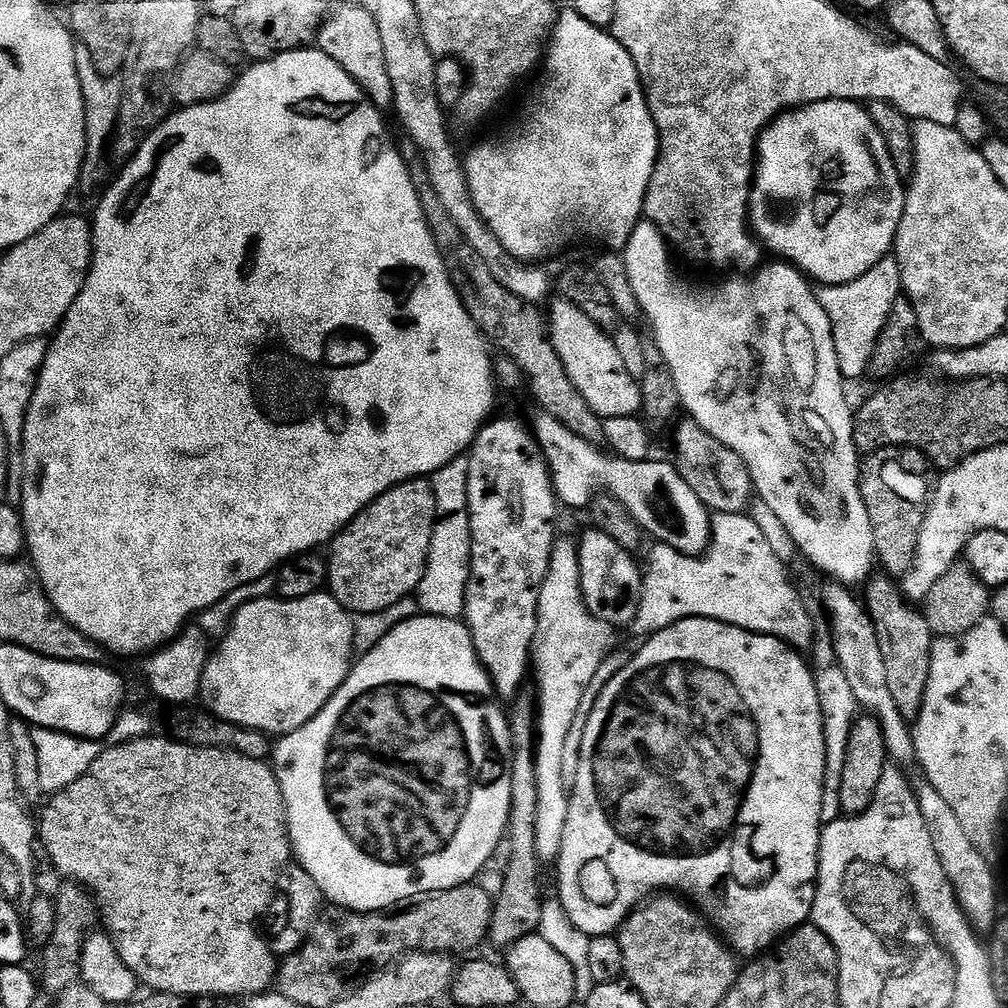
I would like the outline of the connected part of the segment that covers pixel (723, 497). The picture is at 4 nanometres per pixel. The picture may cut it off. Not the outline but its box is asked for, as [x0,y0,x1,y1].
[674,418,754,514]

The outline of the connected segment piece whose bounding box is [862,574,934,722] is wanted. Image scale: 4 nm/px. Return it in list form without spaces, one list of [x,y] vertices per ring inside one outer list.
[[[873,575],[864,590],[862,600],[876,628],[878,646],[882,646],[882,662],[886,662],[886,683],[890,686],[890,698],[894,698],[898,714],[902,714],[904,720],[915,722],[920,719],[922,702],[926,698],[926,682],[930,682],[934,637],[928,619],[923,611],[916,609],[915,612],[912,609],[915,607],[906,599],[897,581],[887,575]]]

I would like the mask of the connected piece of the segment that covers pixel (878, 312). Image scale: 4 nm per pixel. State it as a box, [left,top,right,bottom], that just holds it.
[816,255,901,381]

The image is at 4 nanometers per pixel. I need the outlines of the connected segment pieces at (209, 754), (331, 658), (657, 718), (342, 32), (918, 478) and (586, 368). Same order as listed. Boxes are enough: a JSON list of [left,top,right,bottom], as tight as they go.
[[38,734,294,998],[199,590,354,738],[556,618,826,958],[316,4,394,110],[860,446,930,578],[546,300,642,420]]

